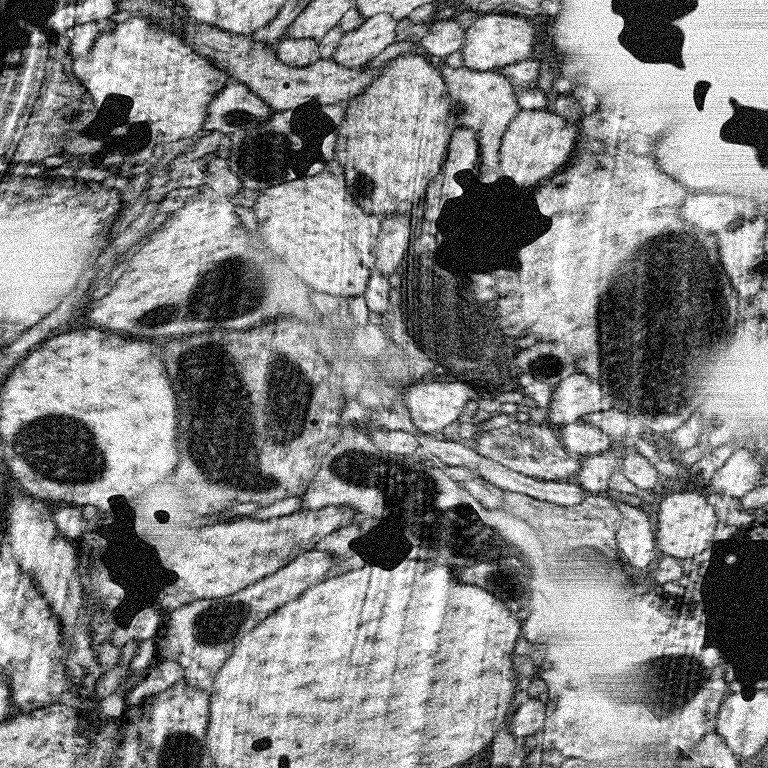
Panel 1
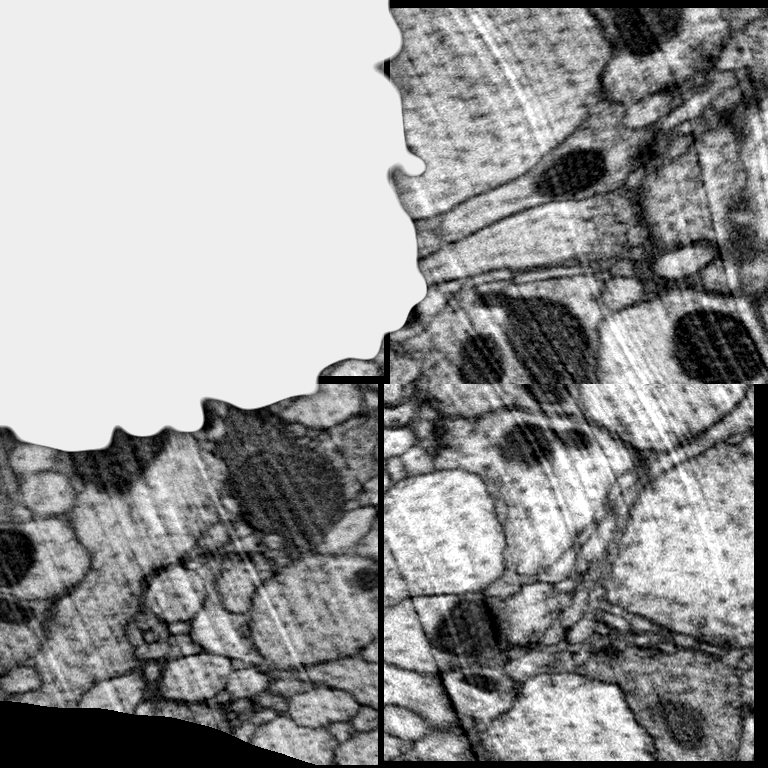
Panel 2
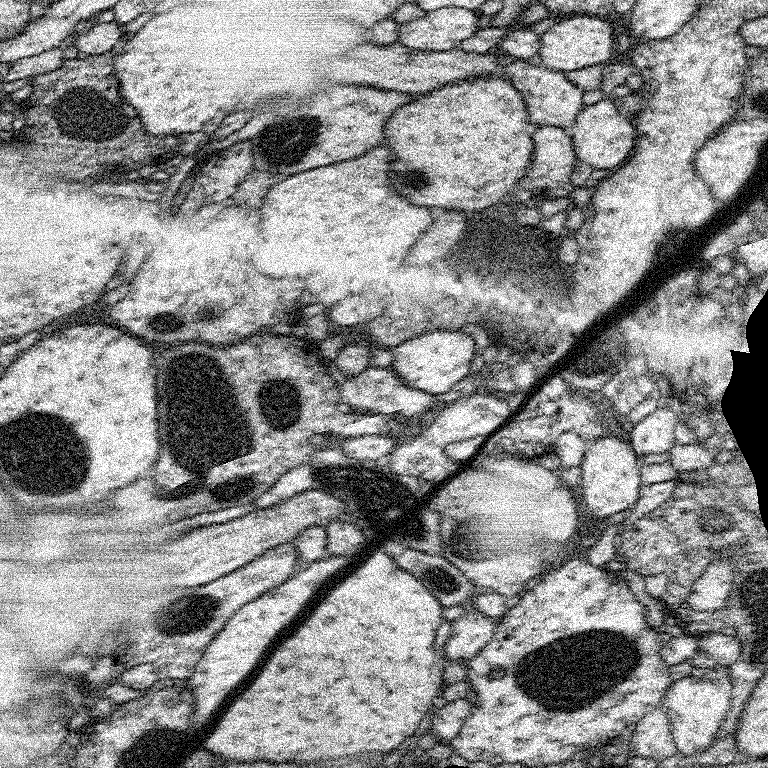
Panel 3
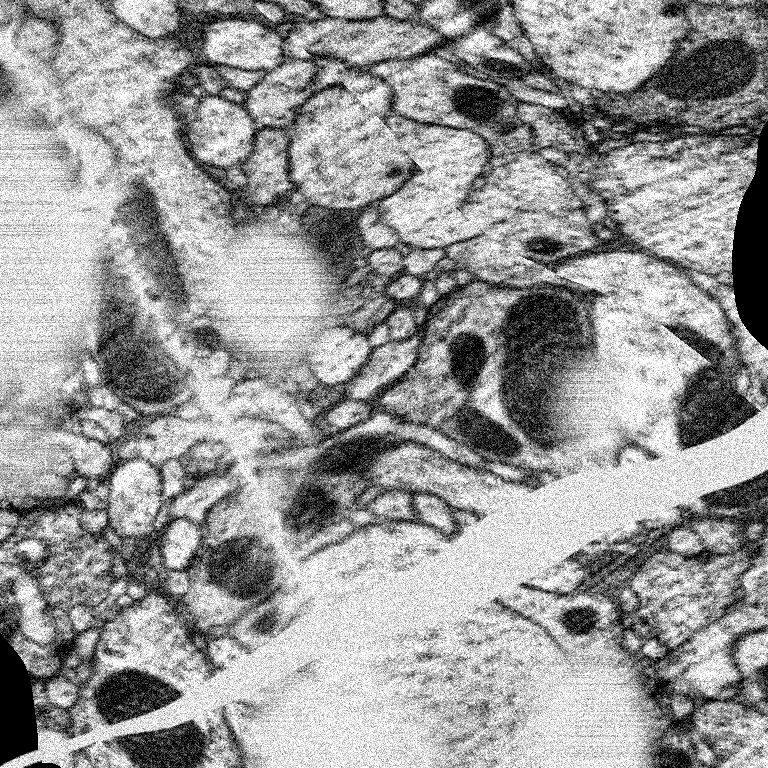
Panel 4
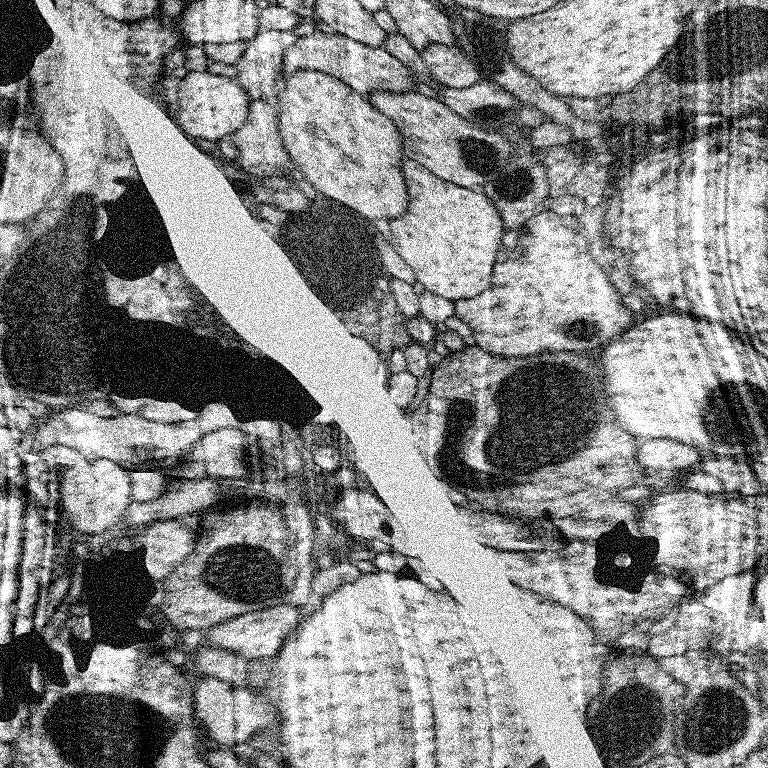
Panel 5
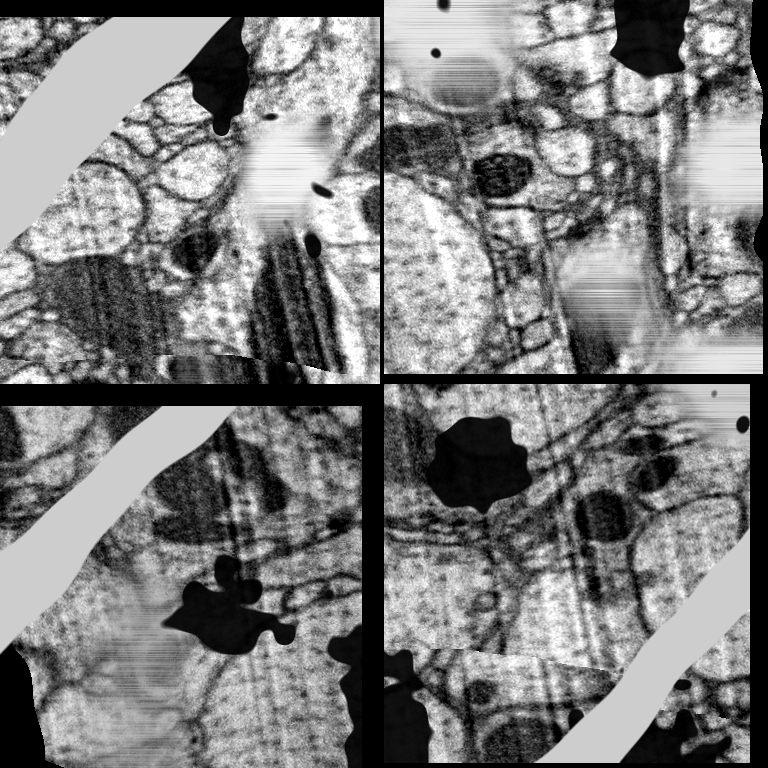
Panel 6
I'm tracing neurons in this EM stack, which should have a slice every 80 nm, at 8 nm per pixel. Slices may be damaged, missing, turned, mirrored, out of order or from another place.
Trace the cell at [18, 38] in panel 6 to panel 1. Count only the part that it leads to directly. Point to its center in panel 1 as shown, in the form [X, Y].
[369, 39]

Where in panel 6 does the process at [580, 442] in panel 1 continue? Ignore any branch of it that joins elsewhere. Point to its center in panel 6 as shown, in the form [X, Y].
[526, 30]

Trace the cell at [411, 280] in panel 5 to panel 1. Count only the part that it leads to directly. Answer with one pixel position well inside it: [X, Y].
[392, 236]

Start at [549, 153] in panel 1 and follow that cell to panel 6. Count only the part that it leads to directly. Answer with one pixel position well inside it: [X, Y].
[194, 173]

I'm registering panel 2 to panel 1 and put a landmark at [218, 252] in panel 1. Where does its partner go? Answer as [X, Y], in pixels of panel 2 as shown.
[534, 492]

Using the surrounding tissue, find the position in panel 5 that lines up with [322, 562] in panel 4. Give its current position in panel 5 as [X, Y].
[345, 598]

